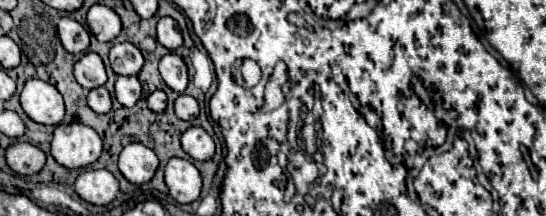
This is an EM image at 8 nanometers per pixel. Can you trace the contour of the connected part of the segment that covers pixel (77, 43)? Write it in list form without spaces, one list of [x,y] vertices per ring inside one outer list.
[[[60,18],[56,24],[58,38],[64,44],[64,48],[72,54],[82,54],[90,46],[90,34],[88,30],[78,24],[74,18]]]

